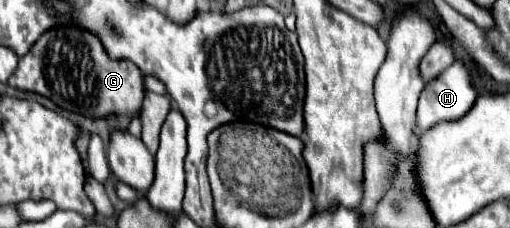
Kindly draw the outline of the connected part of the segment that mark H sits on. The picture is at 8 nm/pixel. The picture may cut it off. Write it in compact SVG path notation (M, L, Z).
M455 61L447 71L443 71L437 79L433 79L425 85L421 99L419 99L419 109L417 109L419 131L423 133L423 131L435 127L437 123L461 119L473 107L475 99L477 99L477 87L471 77L471 71L461 61Z

